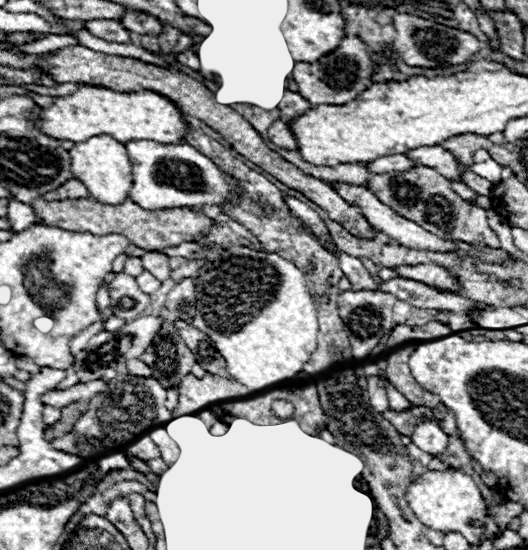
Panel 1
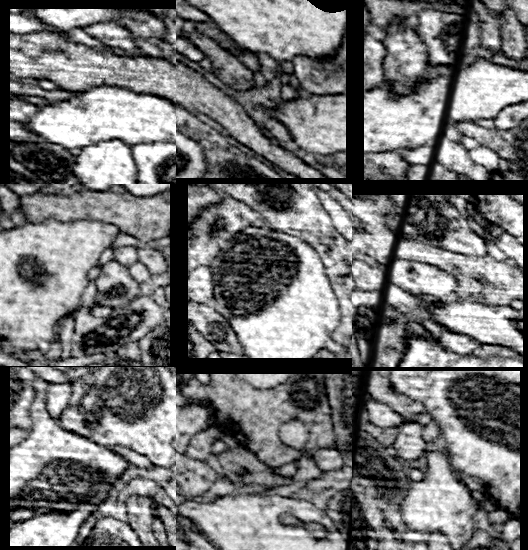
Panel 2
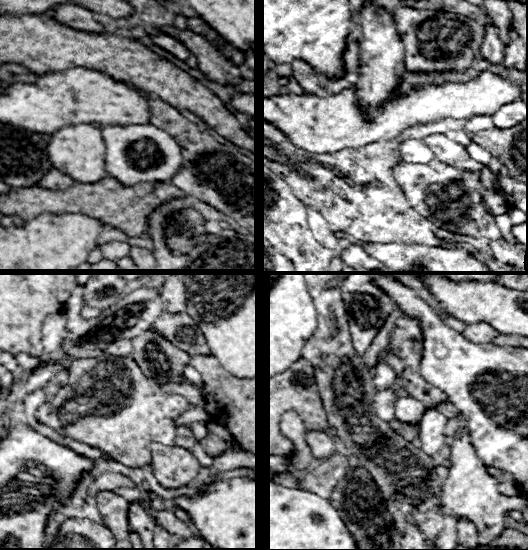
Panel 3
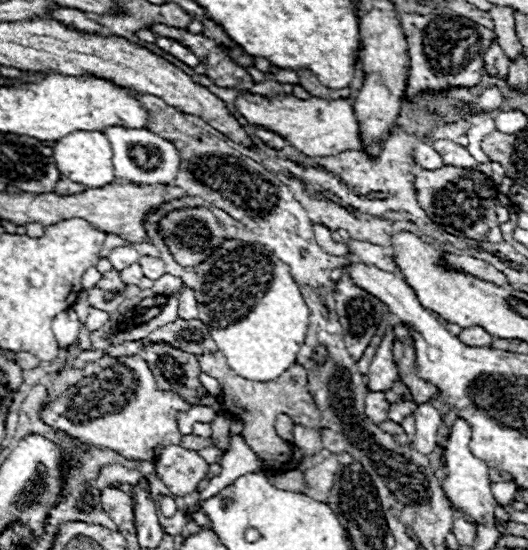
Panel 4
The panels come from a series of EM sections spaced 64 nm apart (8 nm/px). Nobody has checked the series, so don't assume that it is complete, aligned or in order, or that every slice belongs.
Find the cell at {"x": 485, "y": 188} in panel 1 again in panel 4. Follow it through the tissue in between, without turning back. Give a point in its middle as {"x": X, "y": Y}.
{"x": 456, "y": 156}

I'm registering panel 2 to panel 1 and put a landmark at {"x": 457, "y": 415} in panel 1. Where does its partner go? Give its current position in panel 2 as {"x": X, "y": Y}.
{"x": 441, "y": 425}

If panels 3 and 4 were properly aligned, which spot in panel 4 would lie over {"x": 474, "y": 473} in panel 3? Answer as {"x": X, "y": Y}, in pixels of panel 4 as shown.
{"x": 468, "y": 475}

